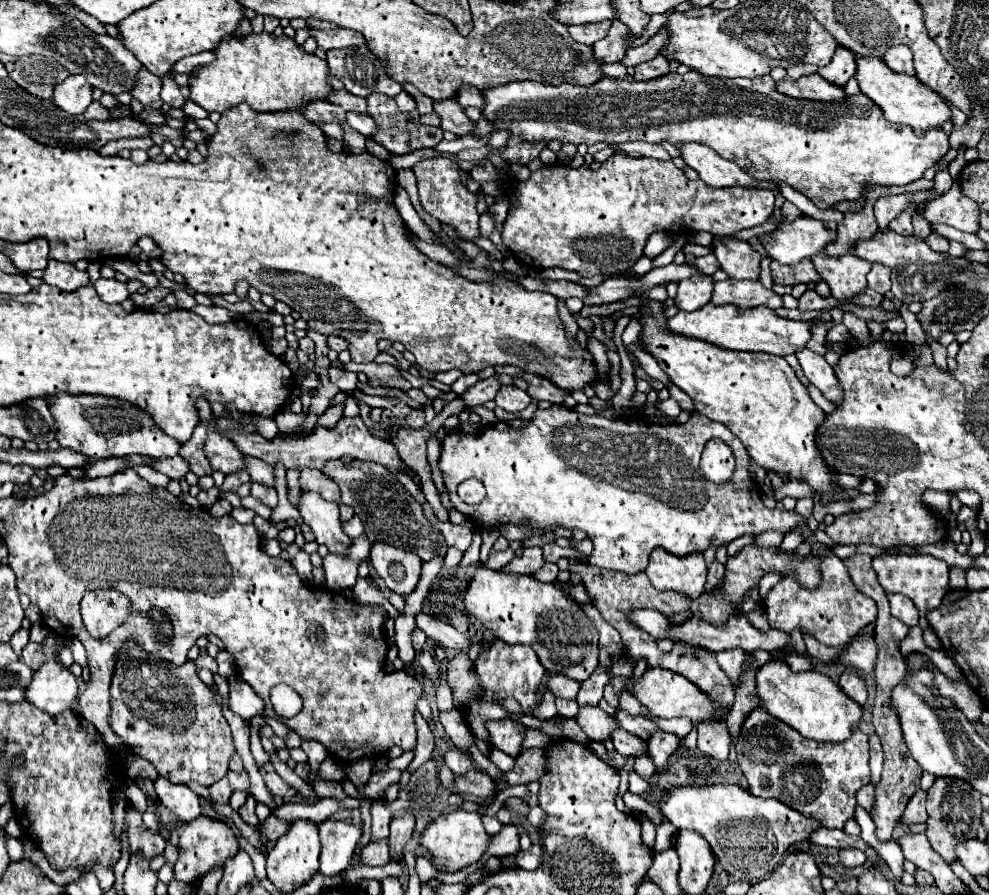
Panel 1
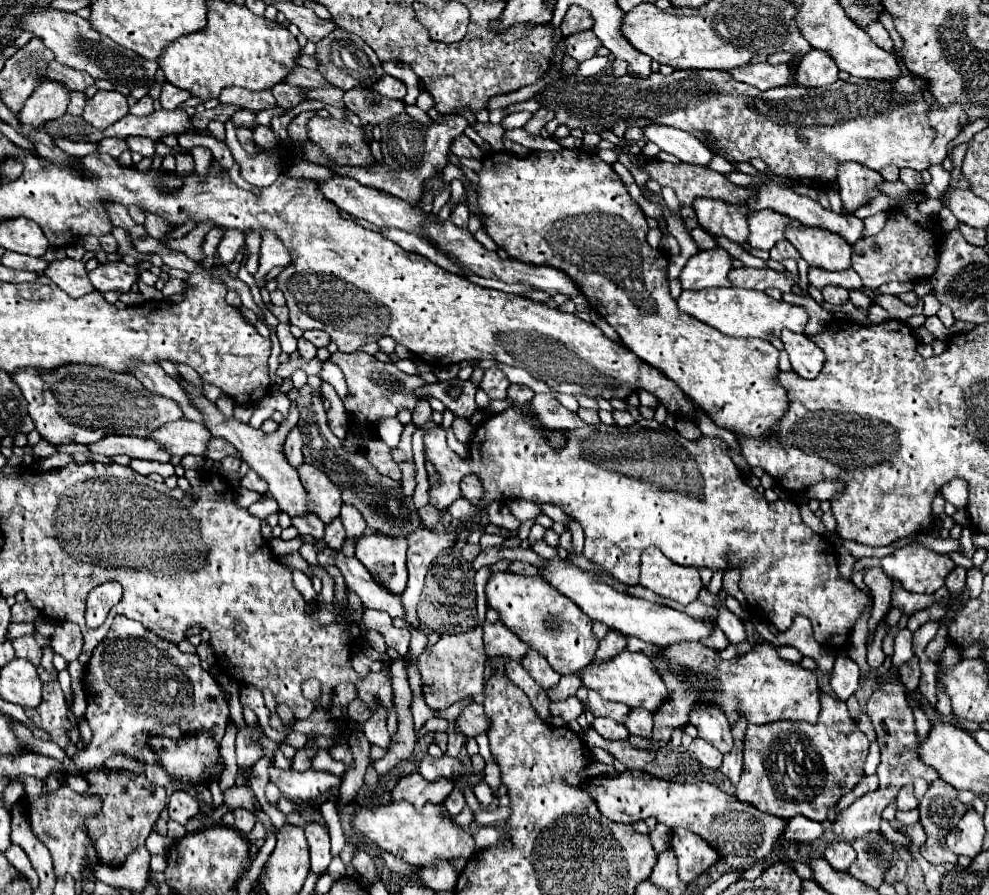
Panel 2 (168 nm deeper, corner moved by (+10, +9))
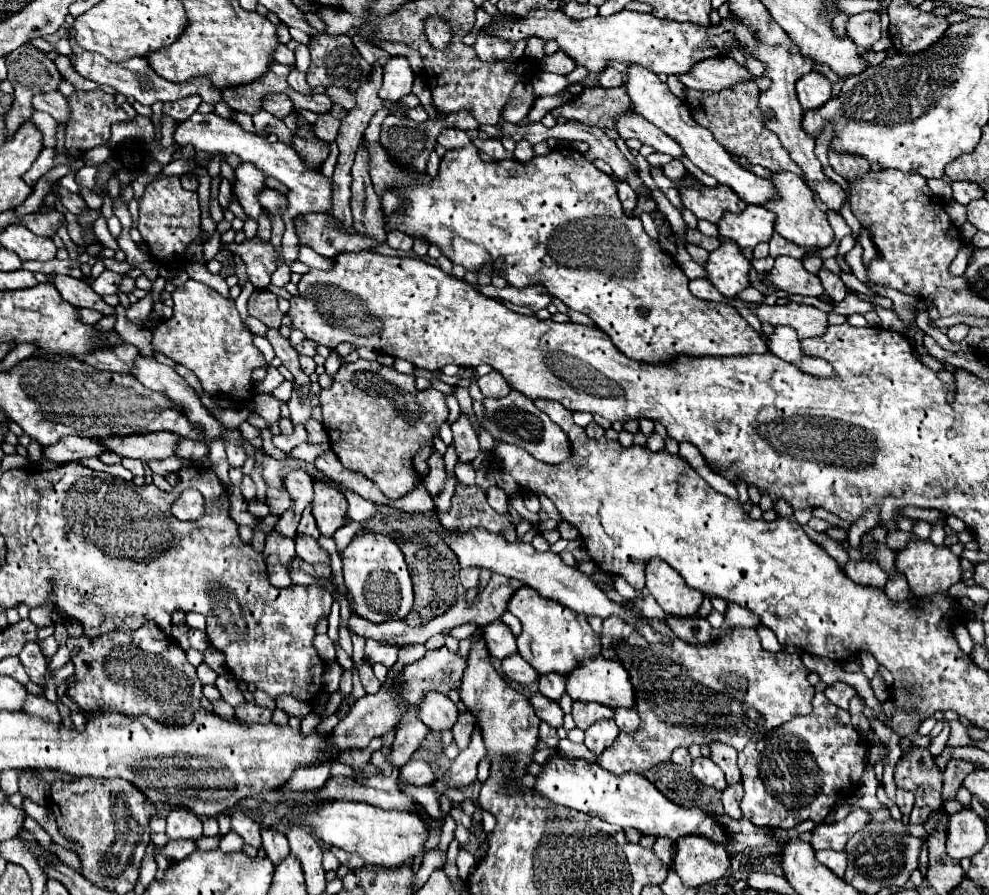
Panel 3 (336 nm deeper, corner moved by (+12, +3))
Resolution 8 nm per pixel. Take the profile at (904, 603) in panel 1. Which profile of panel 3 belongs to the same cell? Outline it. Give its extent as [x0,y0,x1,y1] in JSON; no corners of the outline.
[844,559,888,587]

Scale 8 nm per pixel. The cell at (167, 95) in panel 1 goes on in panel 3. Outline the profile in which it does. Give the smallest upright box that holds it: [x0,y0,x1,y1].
[162,95,202,123]

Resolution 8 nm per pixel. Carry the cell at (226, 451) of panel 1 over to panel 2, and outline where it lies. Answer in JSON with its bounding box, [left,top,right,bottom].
[154,421,212,455]

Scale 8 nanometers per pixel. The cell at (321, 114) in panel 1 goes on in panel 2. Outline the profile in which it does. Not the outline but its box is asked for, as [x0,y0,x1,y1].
[272,83,306,109]

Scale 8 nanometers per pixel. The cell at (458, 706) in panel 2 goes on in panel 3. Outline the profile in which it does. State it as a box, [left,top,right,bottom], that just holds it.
[388,707,430,769]

